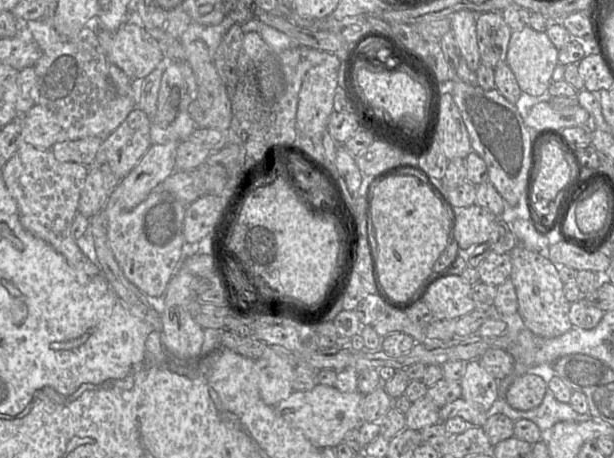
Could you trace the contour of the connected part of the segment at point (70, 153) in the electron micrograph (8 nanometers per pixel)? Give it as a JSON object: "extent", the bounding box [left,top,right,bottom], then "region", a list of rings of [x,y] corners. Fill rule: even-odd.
{"extent":[50,137,104,167],"region":[[[89,137],[55,144],[50,150],[60,162],[72,162],[89,167],[96,159],[104,138]]]}

